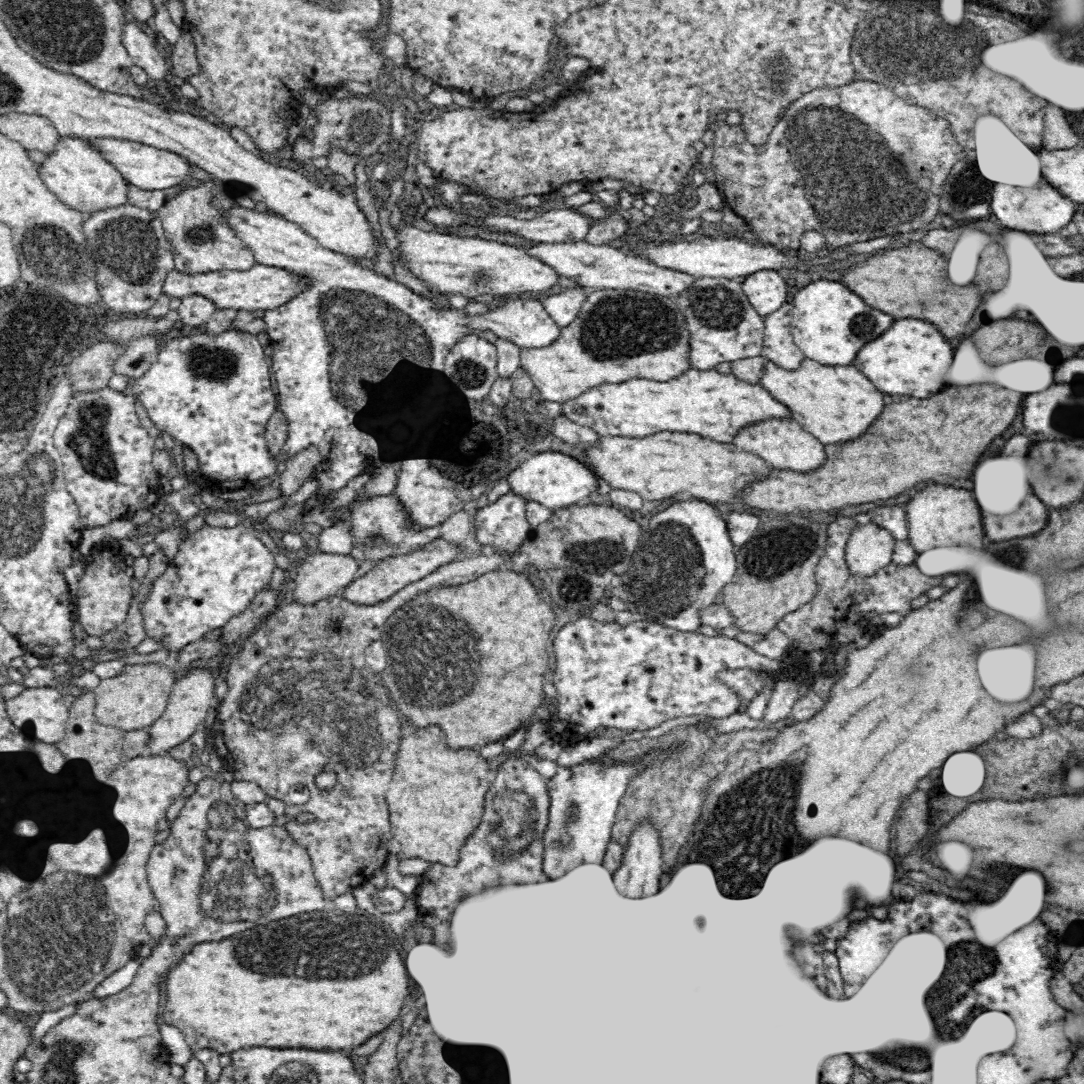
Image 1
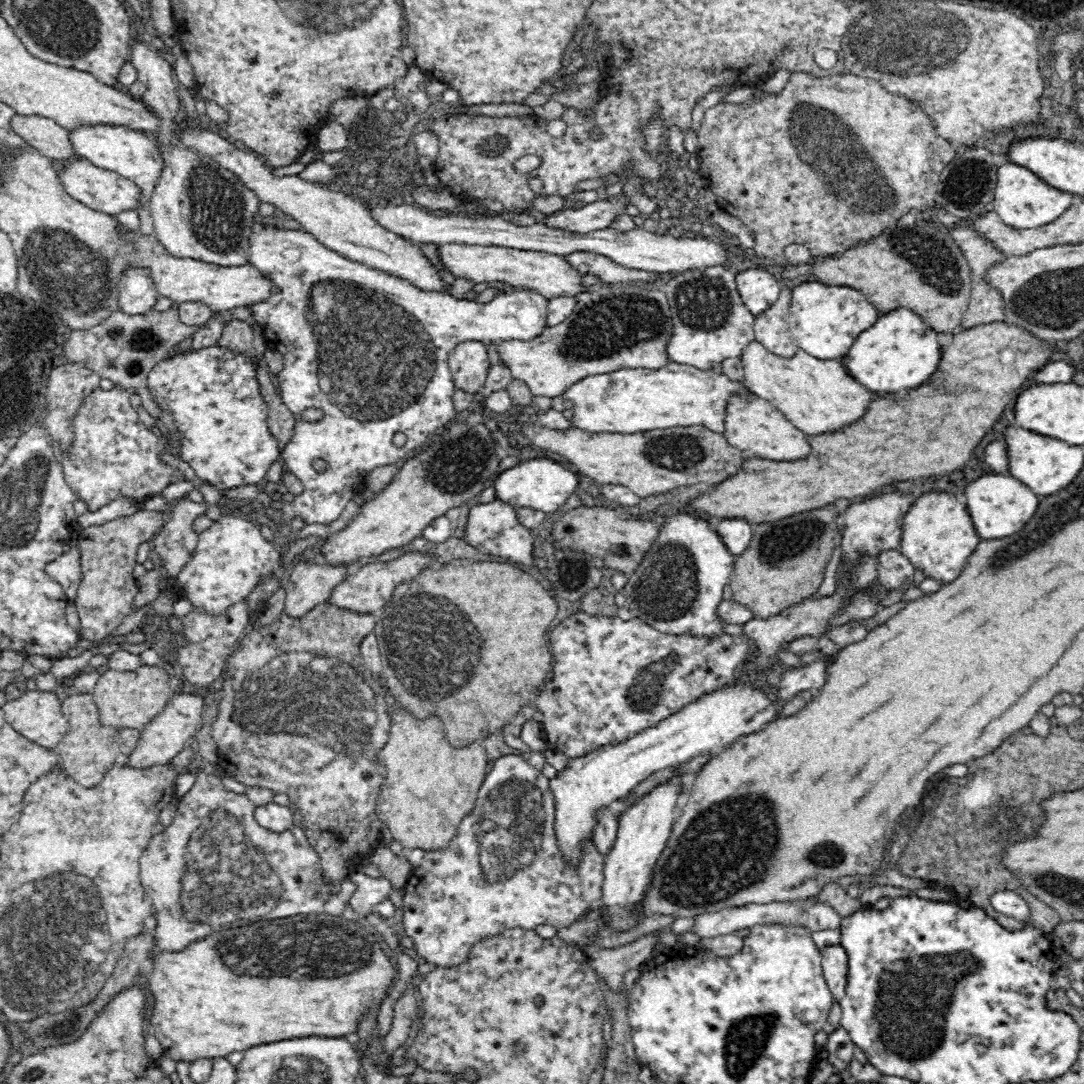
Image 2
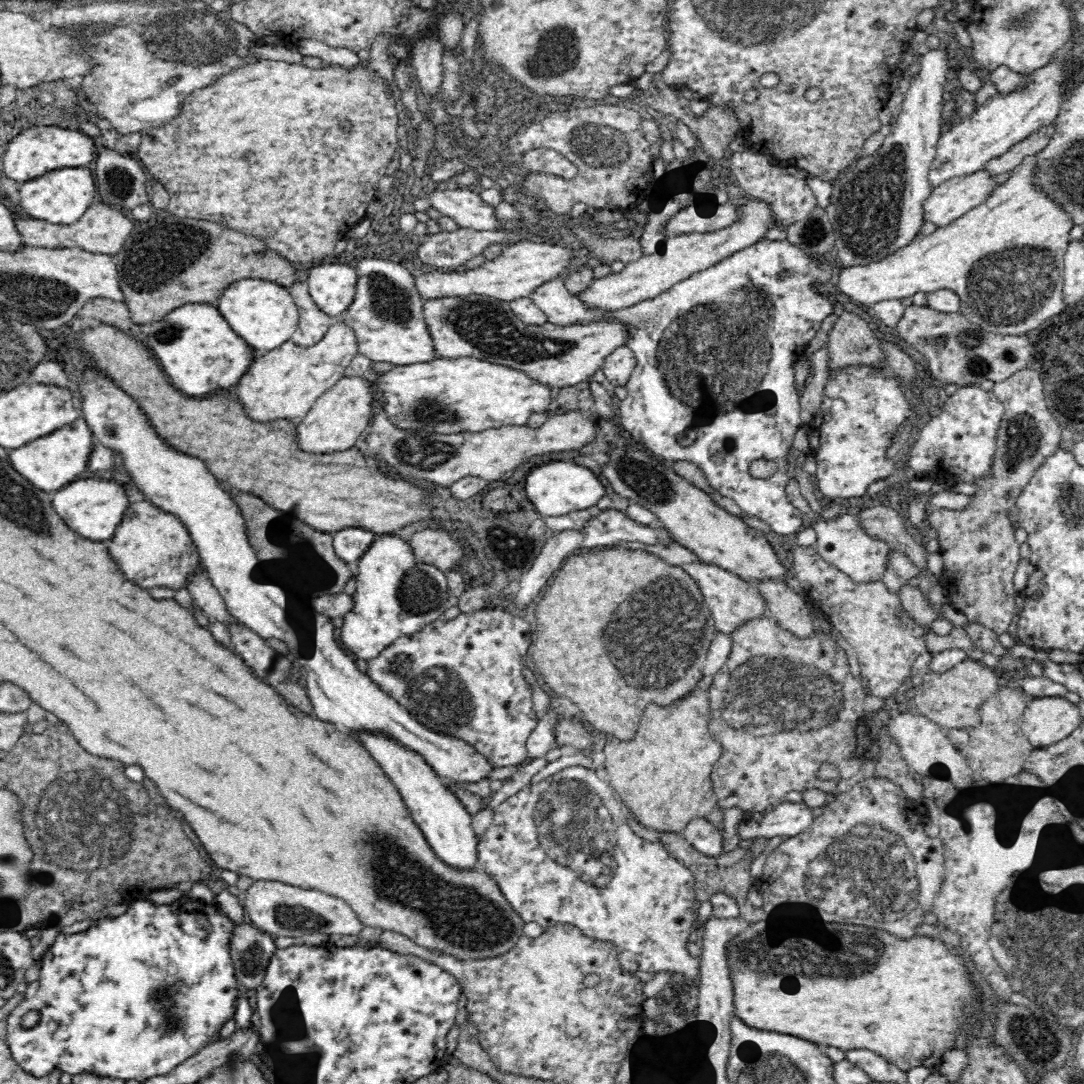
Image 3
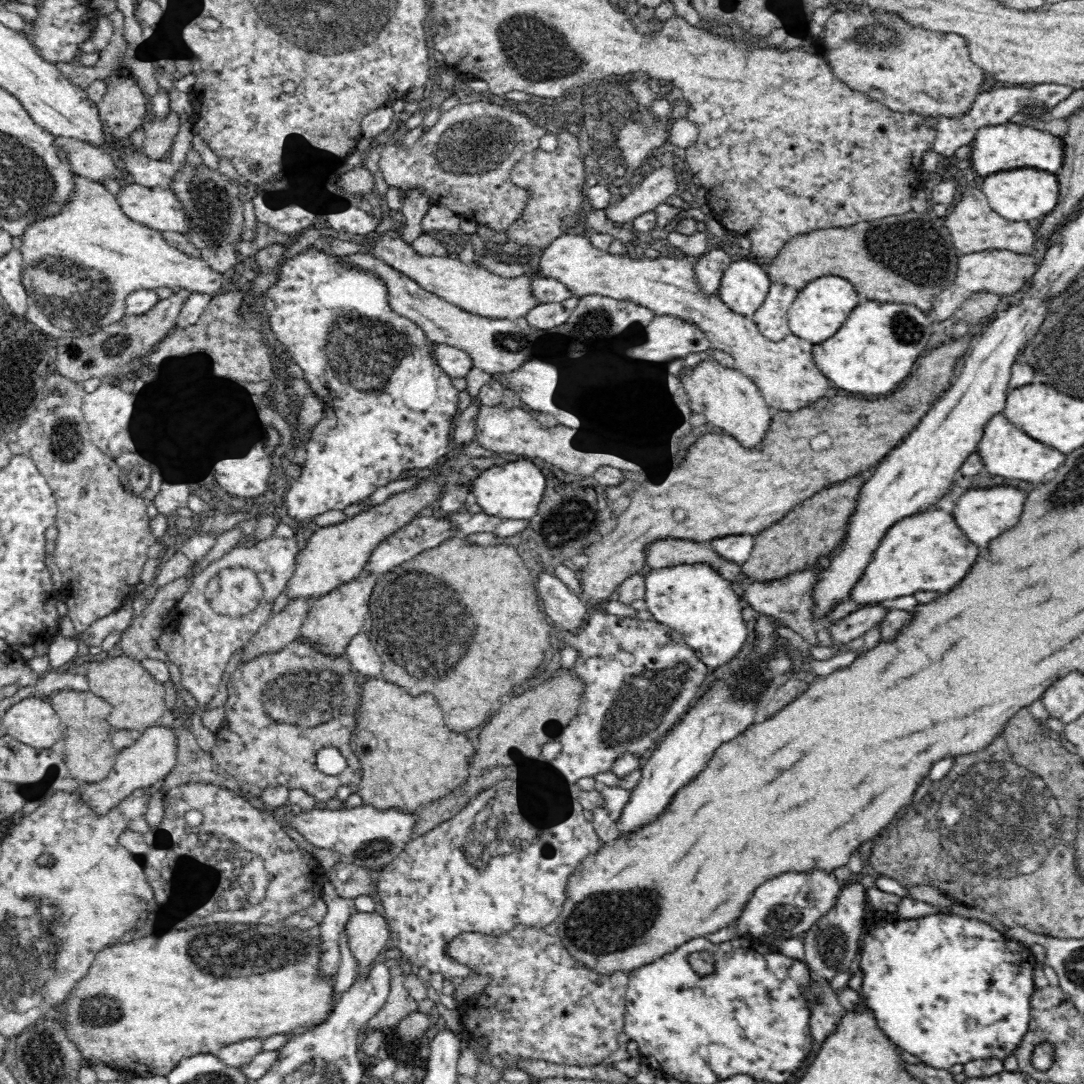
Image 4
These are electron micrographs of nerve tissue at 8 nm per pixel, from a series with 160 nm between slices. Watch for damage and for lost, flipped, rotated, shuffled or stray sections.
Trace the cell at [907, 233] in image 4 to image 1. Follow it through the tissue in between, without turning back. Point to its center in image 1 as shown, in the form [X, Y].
[916, 281]

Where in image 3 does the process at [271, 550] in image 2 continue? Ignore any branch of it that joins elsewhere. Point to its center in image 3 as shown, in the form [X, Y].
[840, 541]

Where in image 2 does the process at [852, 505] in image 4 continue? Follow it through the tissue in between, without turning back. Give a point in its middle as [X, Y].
[786, 562]

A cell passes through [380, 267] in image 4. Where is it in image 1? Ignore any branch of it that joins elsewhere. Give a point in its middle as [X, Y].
[619, 335]

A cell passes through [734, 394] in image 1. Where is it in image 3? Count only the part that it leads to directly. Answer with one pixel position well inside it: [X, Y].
[466, 395]

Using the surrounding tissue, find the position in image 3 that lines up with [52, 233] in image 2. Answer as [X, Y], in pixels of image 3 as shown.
[1031, 233]

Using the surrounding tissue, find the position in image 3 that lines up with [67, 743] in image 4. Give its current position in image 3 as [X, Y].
[1016, 743]

